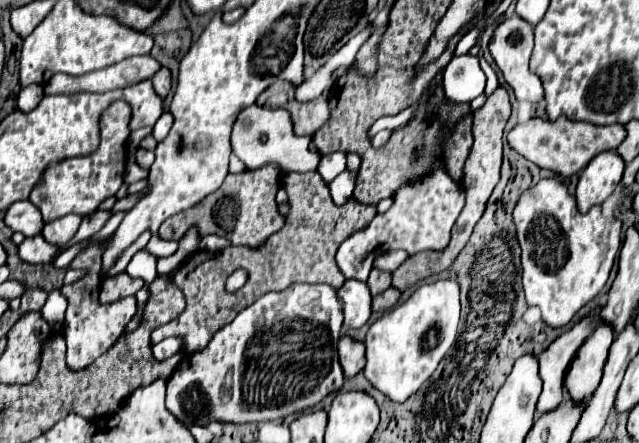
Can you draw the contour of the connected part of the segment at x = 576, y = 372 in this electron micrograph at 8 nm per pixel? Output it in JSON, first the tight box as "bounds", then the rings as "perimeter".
{"bounds":[564,323,614,401],"perimeter":[[[602,323],[574,355],[564,375],[564,385],[574,401],[588,401],[594,395],[594,389],[602,379],[602,369],[614,337],[614,329],[608,323]]]}

